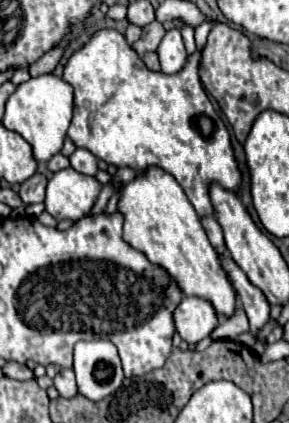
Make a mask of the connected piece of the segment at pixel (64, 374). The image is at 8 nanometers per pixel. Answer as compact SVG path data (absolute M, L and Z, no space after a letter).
M60 369L60 373L54 377L54 387L58 389L60 397L74 397L78 393L74 371L72 369Z

